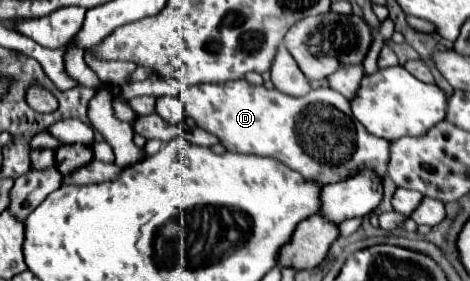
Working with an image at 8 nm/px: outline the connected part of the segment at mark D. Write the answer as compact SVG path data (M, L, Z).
M246 79L226 81L226 83L200 83L186 85L180 91L180 101L188 117L196 119L196 125L214 133L226 151L232 153L252 153L252 155L270 155L294 171L300 171L306 179L320 183L336 183L360 169L374 169L384 175L388 165L388 149L390 143L386 139L378 139L370 135L352 115L350 103L342 93L334 89L320 87L312 89L308 95L290 97L280 93L278 89L266 89L264 85L252 85Z

